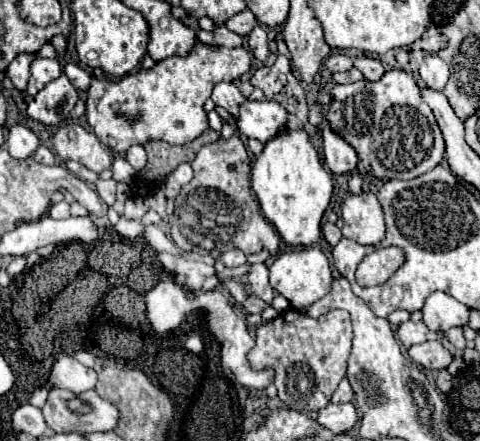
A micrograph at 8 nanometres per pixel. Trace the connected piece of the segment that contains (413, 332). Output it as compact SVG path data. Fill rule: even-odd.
M405 321L403 325L399 325L397 335L399 335L399 339L405 347L411 347L411 345L417 345L417 343L423 343L423 341L429 341L429 339L448 340L443 334L441 339L437 333L433 333L423 321L419 321L419 323Z

